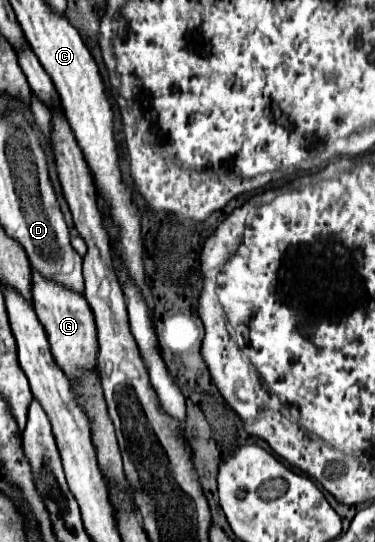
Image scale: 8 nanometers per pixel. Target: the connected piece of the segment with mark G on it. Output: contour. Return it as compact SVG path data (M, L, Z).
M32 268L32 300L34 310L48 332L52 356L56 356L56 364L60 364L64 374L72 380L72 376L76 378L76 372L80 372L80 368L88 368L88 364L96 366L96 324L90 304L84 300L84 296L78 292L70 292L70 288L62 288L62 284L56 284L56 280L48 280L44 274Z

